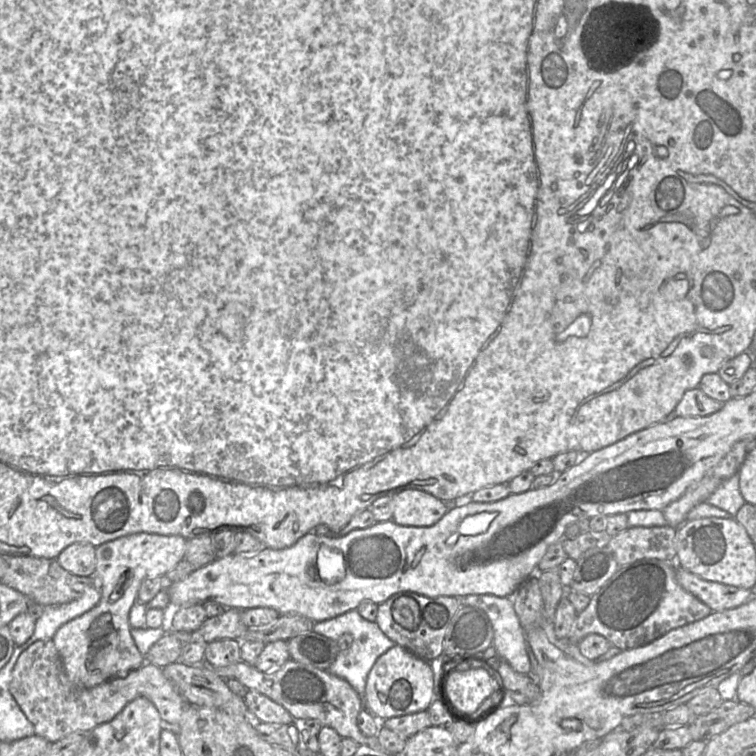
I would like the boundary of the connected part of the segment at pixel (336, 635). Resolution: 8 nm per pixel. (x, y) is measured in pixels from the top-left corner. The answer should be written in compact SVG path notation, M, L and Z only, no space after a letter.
M356 609L331 619L315 622L313 631L334 641L337 641L344 633L352 635L352 646L347 650L340 650L335 661L327 671L346 680L363 699L364 707L367 676L376 660L391 647L395 646L396 643L382 632L375 621L364 619Z

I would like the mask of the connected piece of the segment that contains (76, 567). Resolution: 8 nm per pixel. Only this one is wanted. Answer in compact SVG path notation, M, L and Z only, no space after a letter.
M74 543L64 548L56 560L62 568L72 574L94 577L96 547L89 543Z

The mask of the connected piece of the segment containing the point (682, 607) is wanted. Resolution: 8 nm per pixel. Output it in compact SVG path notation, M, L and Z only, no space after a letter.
M641 559L620 566L606 584L590 596L588 606L577 615L568 642L577 645L585 636L594 633L604 636L621 650L637 648L712 612L677 582L675 562Z

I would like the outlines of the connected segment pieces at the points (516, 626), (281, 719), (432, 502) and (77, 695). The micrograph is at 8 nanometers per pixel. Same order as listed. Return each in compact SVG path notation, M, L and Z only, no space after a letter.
M472 594L457 598L461 606L476 607L486 613L493 628L492 646L497 652L497 657L507 661L513 670L528 674L530 660L526 652L525 631L511 597Z
M248 690L244 700L251 714L261 722L269 724L294 722L291 714L282 705L255 690Z
M418 489L393 494L392 504L392 521L403 526L431 526L448 511L444 501Z
M52 639L38 640L20 654L12 671L9 691L32 723L35 734L43 737L49 743L58 741L74 732L90 732L96 726L111 721L129 702L140 696L146 697L154 704L165 726L178 726L187 705L191 705L165 677L161 667L147 662L123 678L113 678L92 688L78 687L68 679Z

